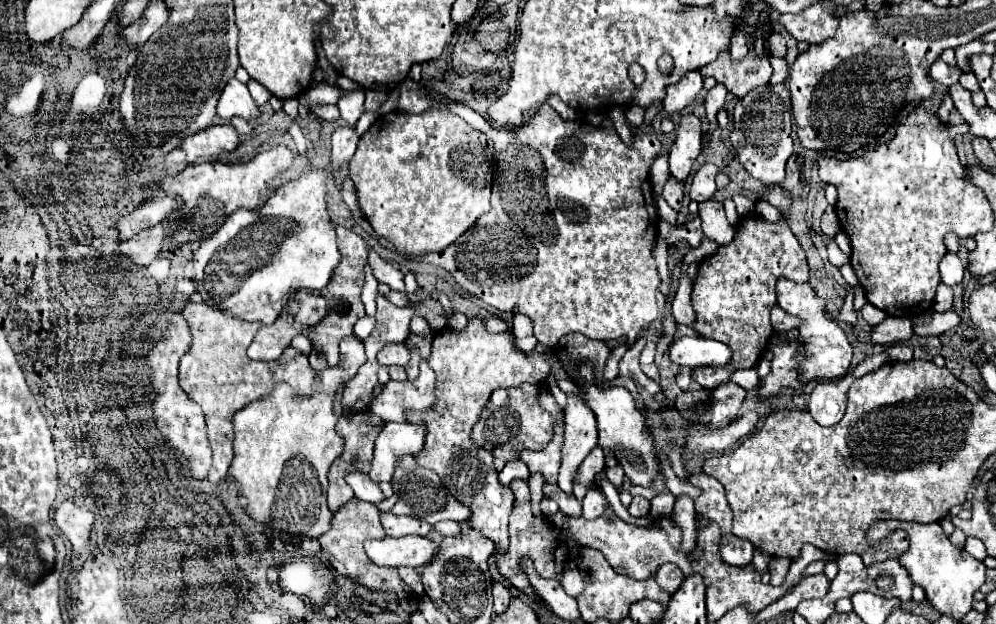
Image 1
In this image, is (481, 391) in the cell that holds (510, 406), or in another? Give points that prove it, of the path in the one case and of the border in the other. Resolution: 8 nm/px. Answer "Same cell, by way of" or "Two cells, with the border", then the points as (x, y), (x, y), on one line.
Two cells, with the border (484, 413), (486, 404), (489, 402), (489, 399), (492, 398), (492, 394), (496, 390), (506, 388), (517, 388), (526, 382), (538, 385)

